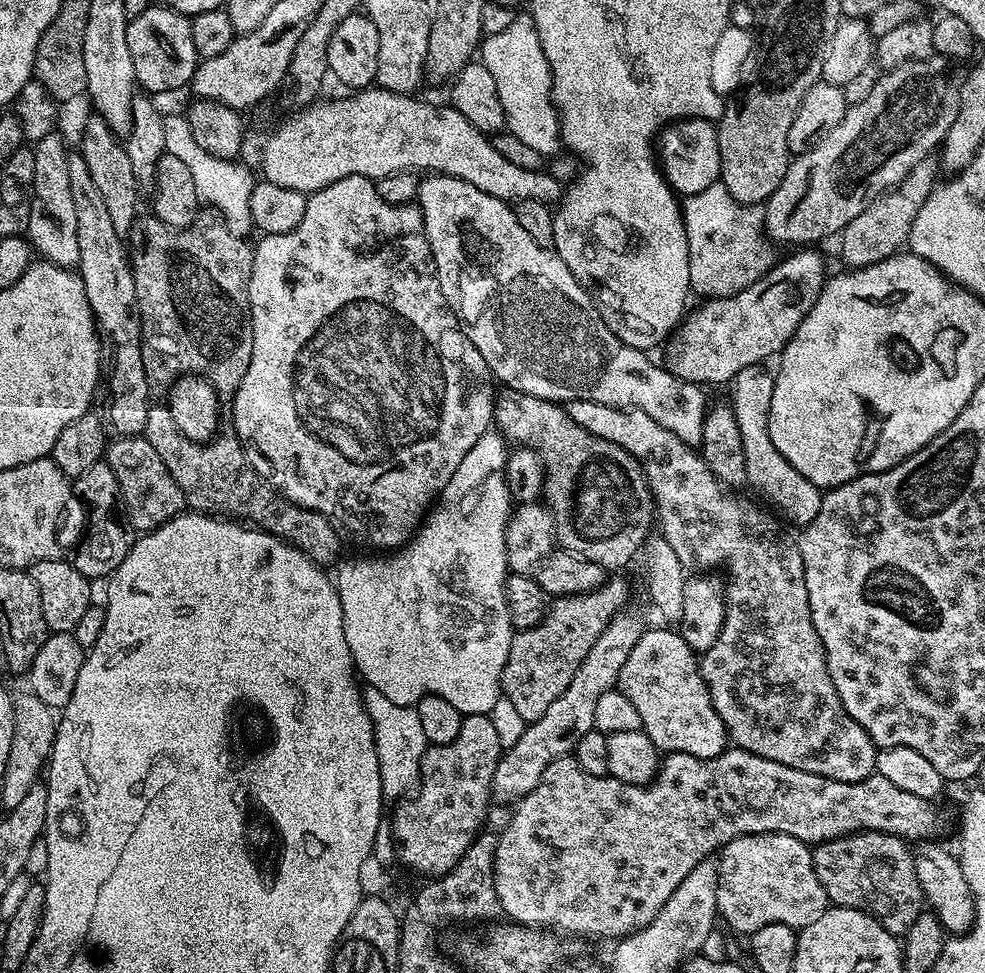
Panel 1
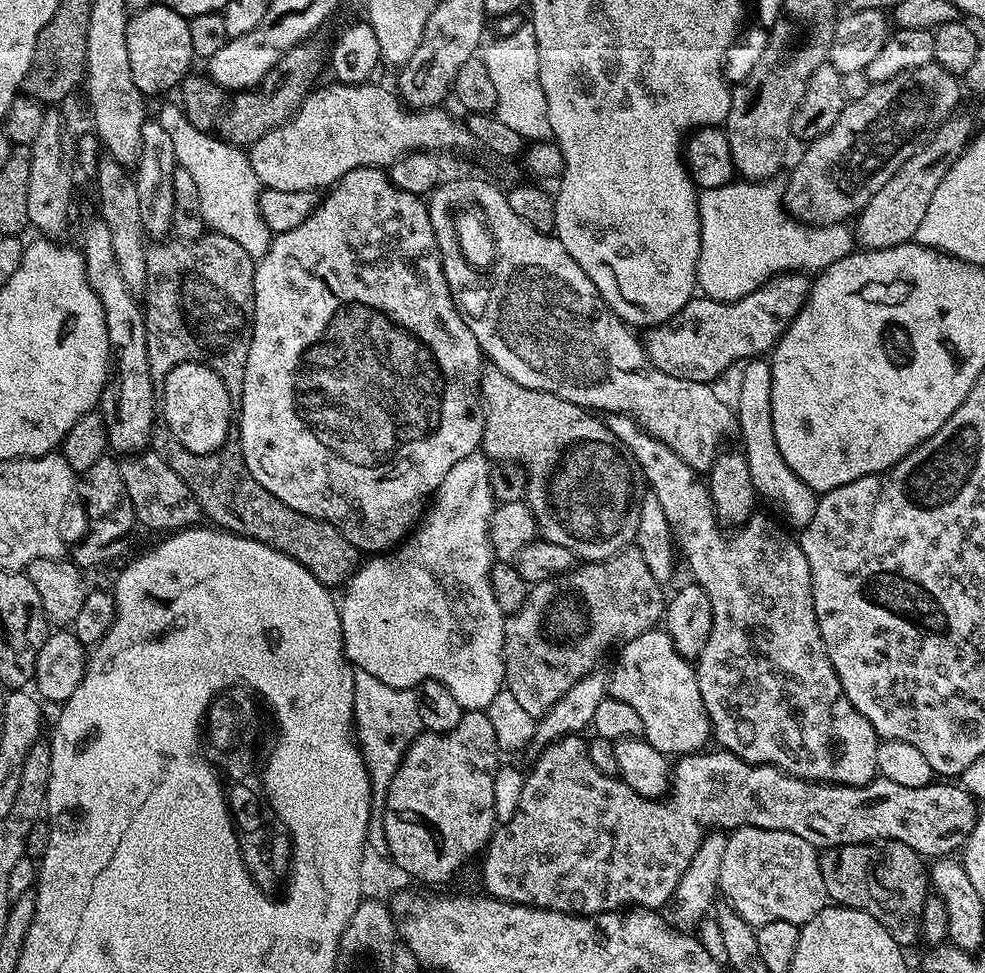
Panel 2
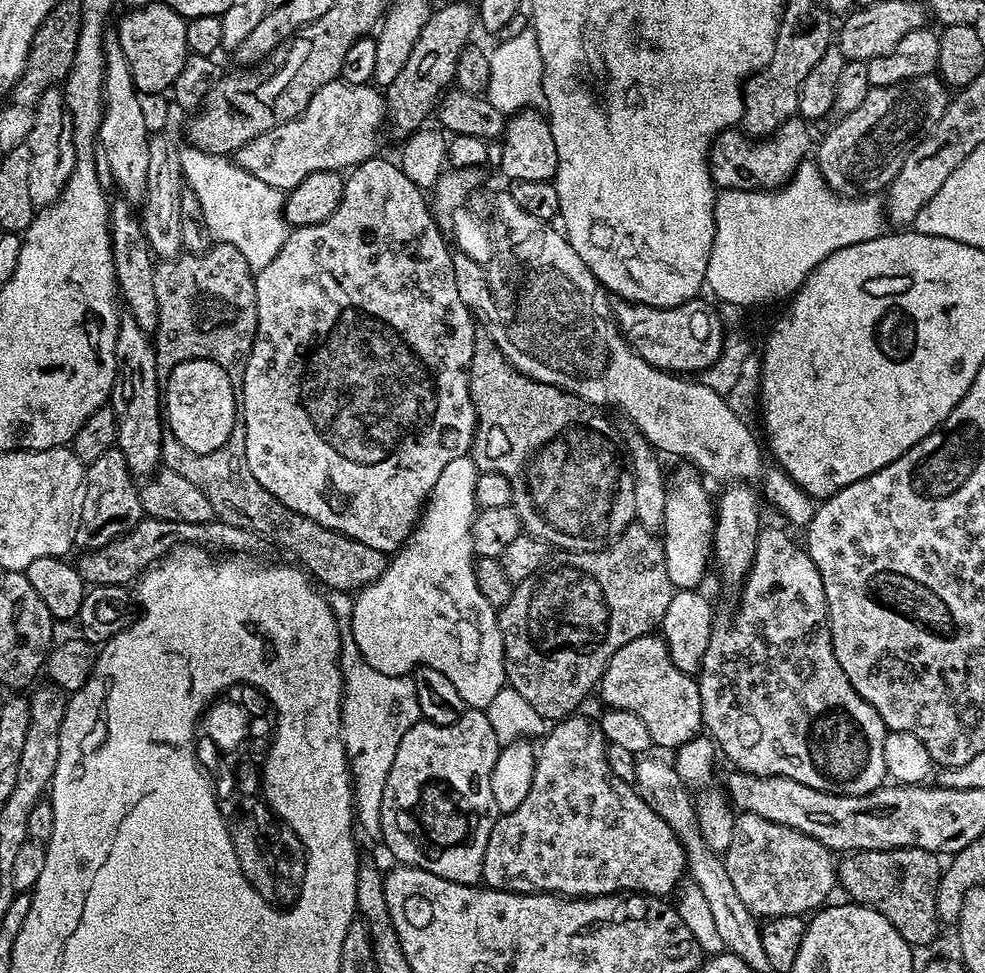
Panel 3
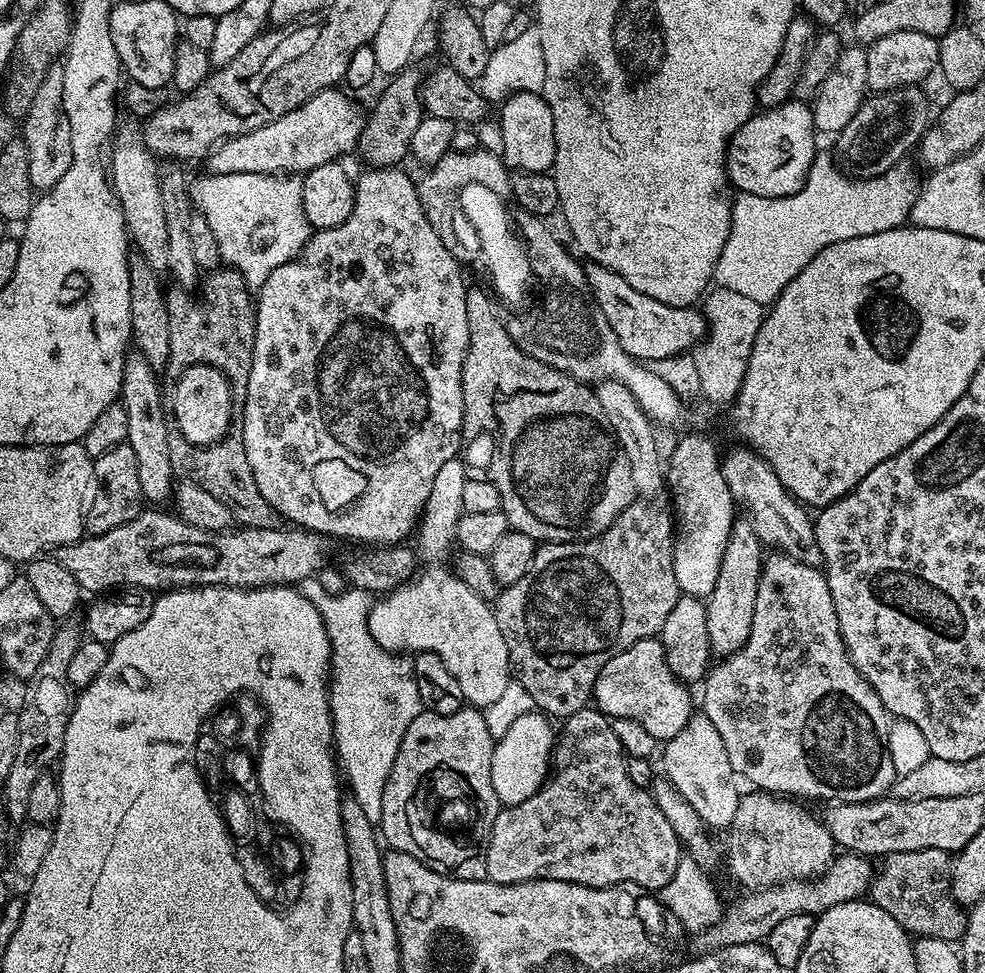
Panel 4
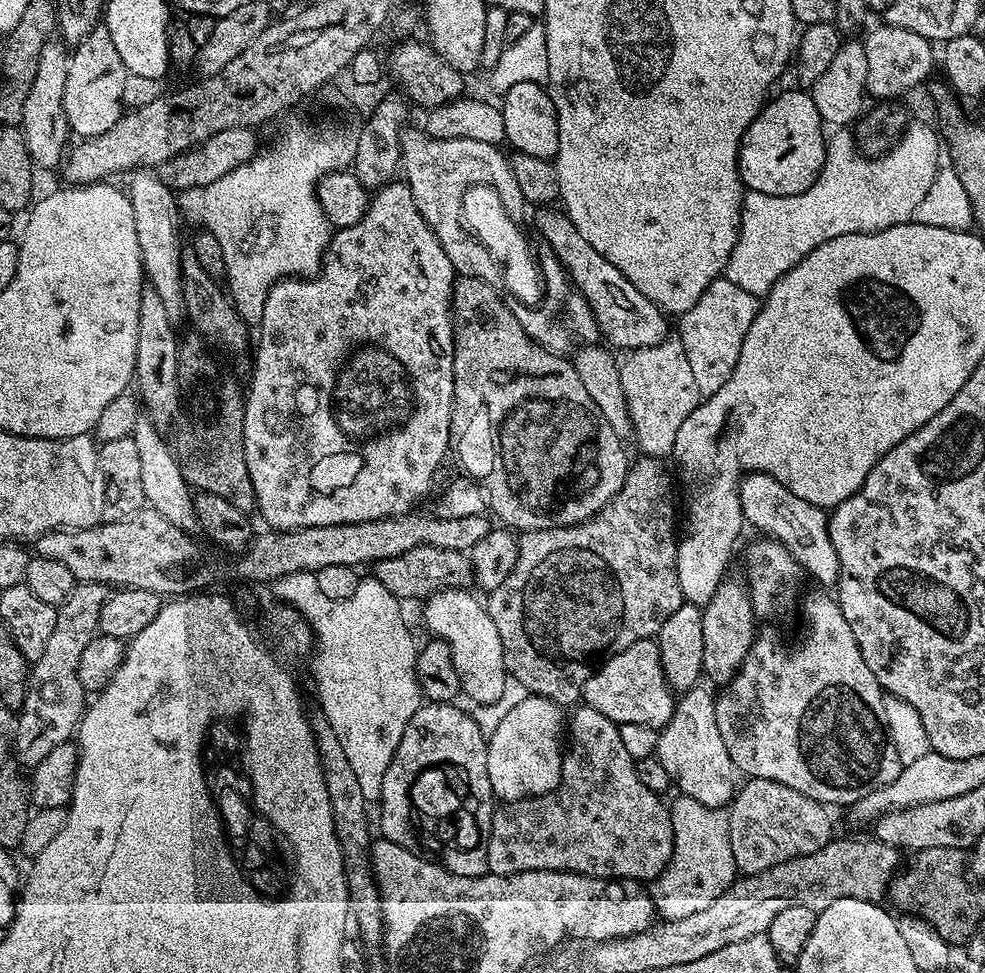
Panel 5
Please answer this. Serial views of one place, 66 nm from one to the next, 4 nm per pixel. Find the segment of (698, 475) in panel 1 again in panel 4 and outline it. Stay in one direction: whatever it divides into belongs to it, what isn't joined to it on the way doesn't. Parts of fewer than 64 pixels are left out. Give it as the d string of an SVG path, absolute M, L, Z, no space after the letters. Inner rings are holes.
M776 550L772 553L765 555L764 557L764 569L760 572L760 581L758 582L758 596L754 598L754 616L753 621L750 622L750 634L746 638L744 645L736 652L733 652L731 656L721 659L720 664L713 663L709 667L708 675L704 677L702 681L702 687L704 687L704 708L702 708L702 714L710 718L710 722L714 722L715 729L718 730L718 734L722 738L722 746L726 746L726 758L730 758L730 766L737 777L746 779L752 783L757 789L773 794L783 794L788 798L804 798L800 796L809 796L812 800L828 800L824 802L843 802L846 804L853 804L854 802L863 802L863 800L874 800L883 797L885 793L891 789L897 774L894 770L894 762L890 762L890 750L888 749L888 726L890 723L890 714L882 706L882 702L878 698L878 694L870 686L870 682L866 677L859 672L854 666L854 662L848 657L848 648L844 645L844 639L840 633L840 623L838 622L838 614L834 610L834 598L830 598L830 586L828 585L828 579L824 577L823 571L819 567L811 564L804 564L800 560L794 559L793 556L786 556L783 552Z

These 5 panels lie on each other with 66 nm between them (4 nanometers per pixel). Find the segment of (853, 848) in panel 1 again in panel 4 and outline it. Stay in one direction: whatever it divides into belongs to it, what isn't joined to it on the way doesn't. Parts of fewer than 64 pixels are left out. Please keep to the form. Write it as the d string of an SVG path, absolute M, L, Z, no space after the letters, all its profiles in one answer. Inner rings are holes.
M944 850L898 851L881 861L873 875L871 901L885 910L913 937L934 937L957 943L965 934L967 913L950 893L951 853Z

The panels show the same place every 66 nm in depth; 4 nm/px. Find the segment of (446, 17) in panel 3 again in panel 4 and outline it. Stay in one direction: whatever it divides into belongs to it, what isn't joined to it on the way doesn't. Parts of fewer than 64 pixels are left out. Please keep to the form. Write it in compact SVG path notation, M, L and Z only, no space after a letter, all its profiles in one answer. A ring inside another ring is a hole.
M404 67L393 75L387 81L389 84L385 86L384 93L377 98L372 112L370 108L367 113L358 145L358 152L364 155L365 165L374 168L395 168L405 163L404 155L409 155L414 132L426 115L424 103L420 101L422 72L414 67Z

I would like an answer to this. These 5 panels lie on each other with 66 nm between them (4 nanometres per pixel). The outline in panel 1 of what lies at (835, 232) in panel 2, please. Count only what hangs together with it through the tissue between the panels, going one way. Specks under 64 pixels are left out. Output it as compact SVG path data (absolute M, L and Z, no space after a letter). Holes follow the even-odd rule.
M719 182L706 186L698 194L683 201L691 291L700 298L732 296L746 286L758 282L777 263L777 249L764 244L764 209L751 204L739 204L726 186Z

